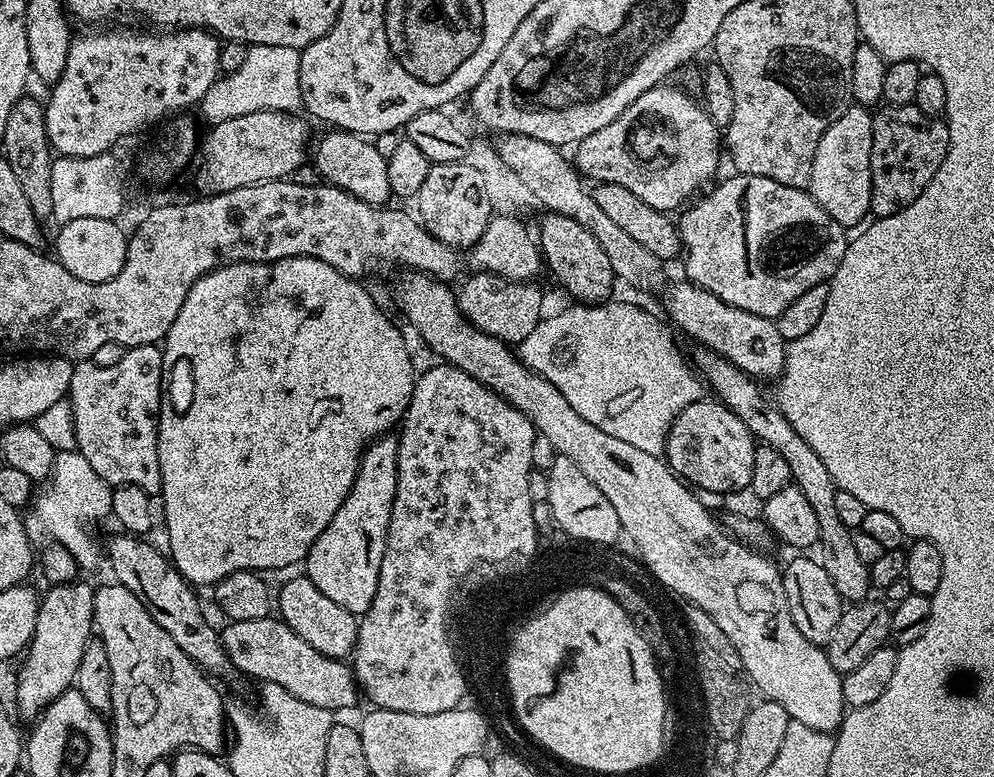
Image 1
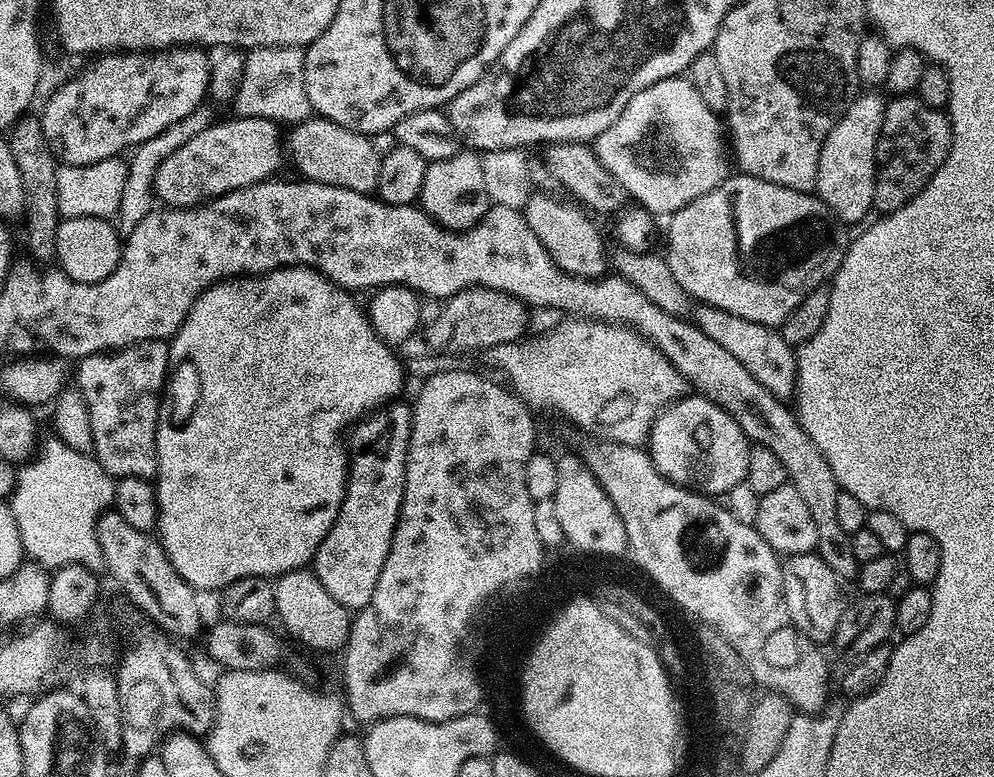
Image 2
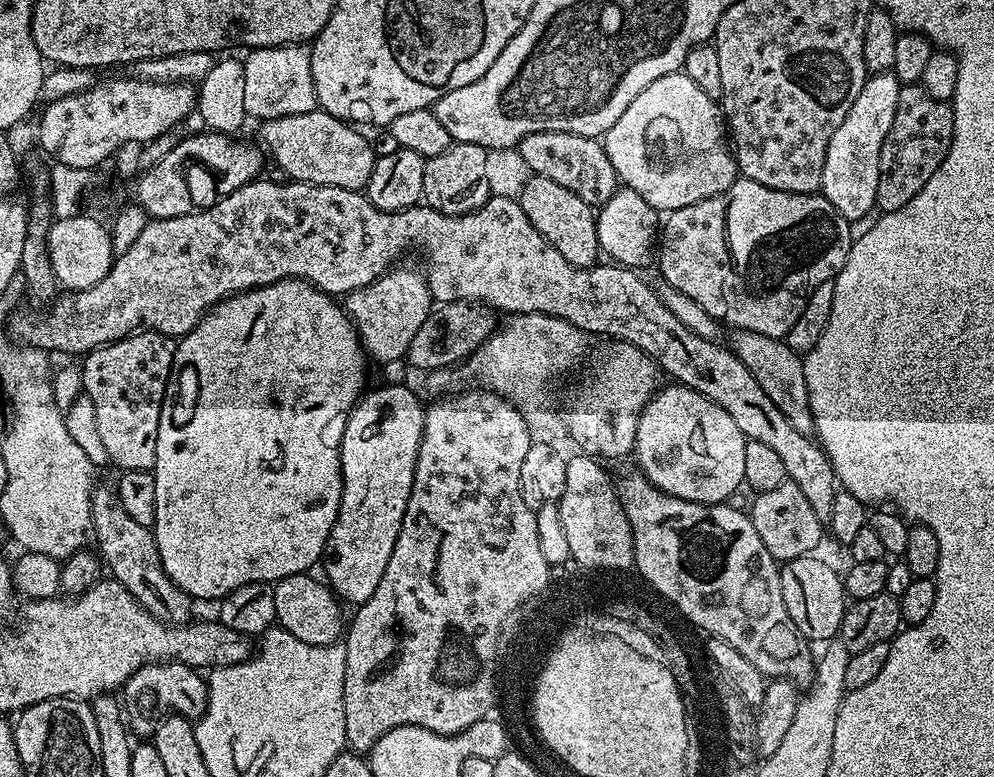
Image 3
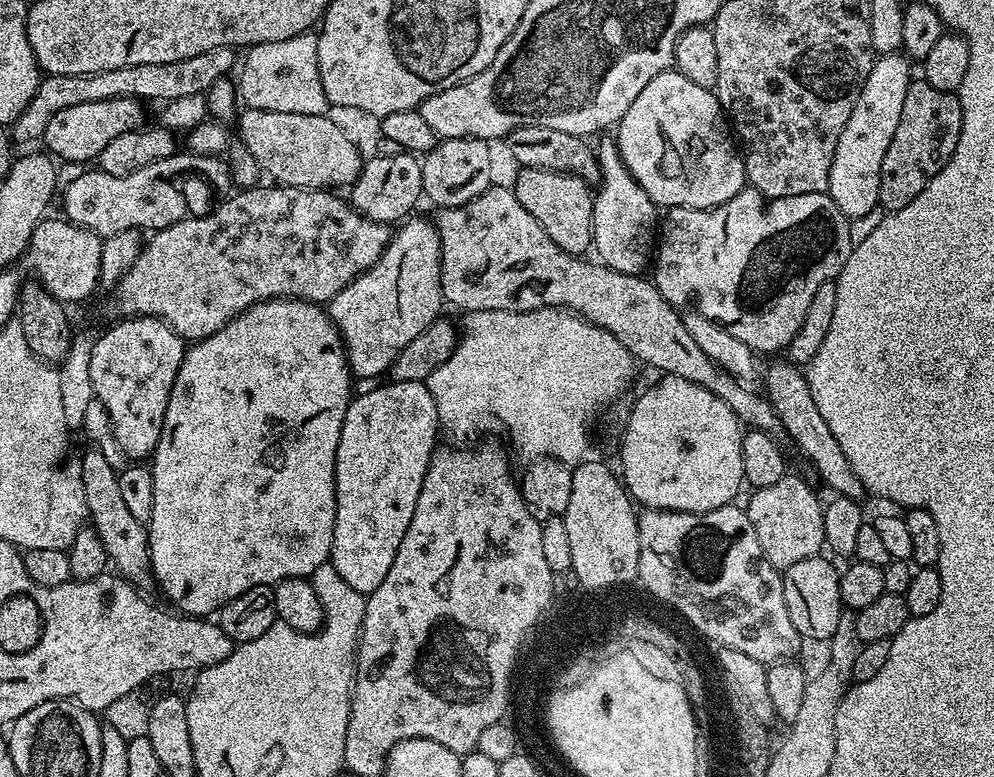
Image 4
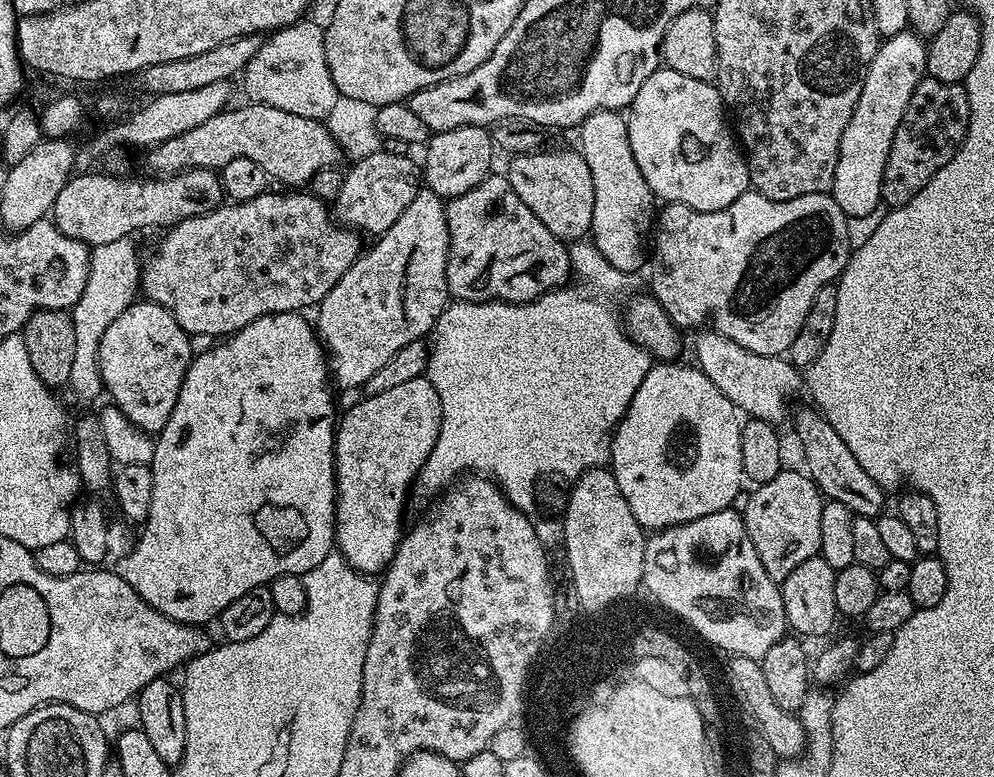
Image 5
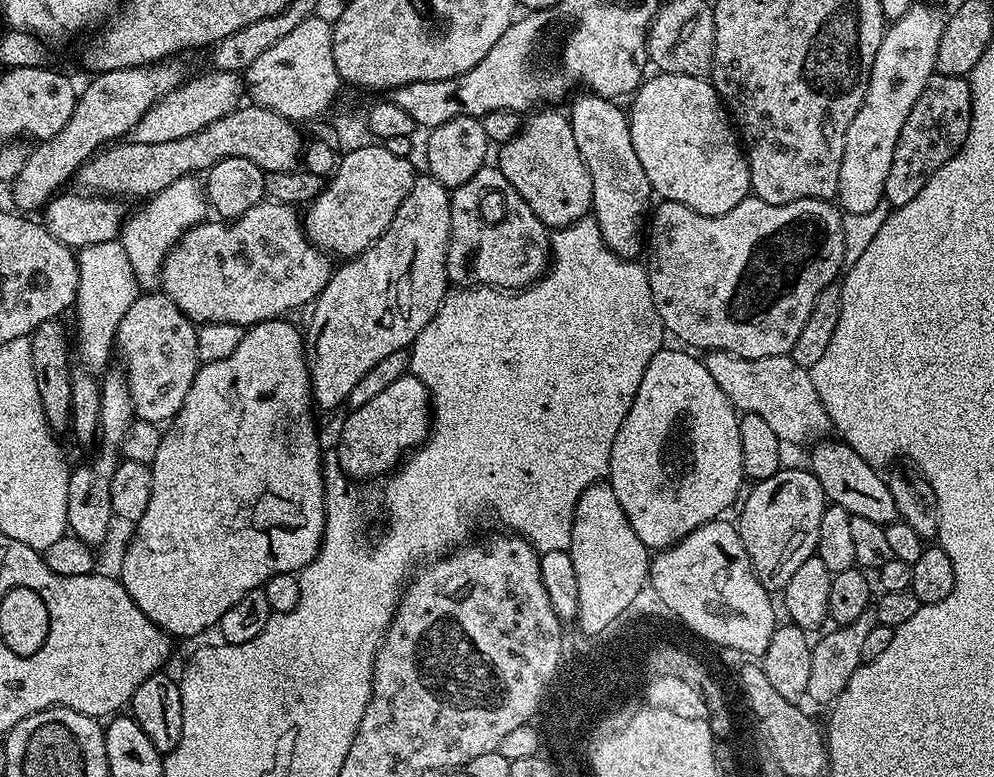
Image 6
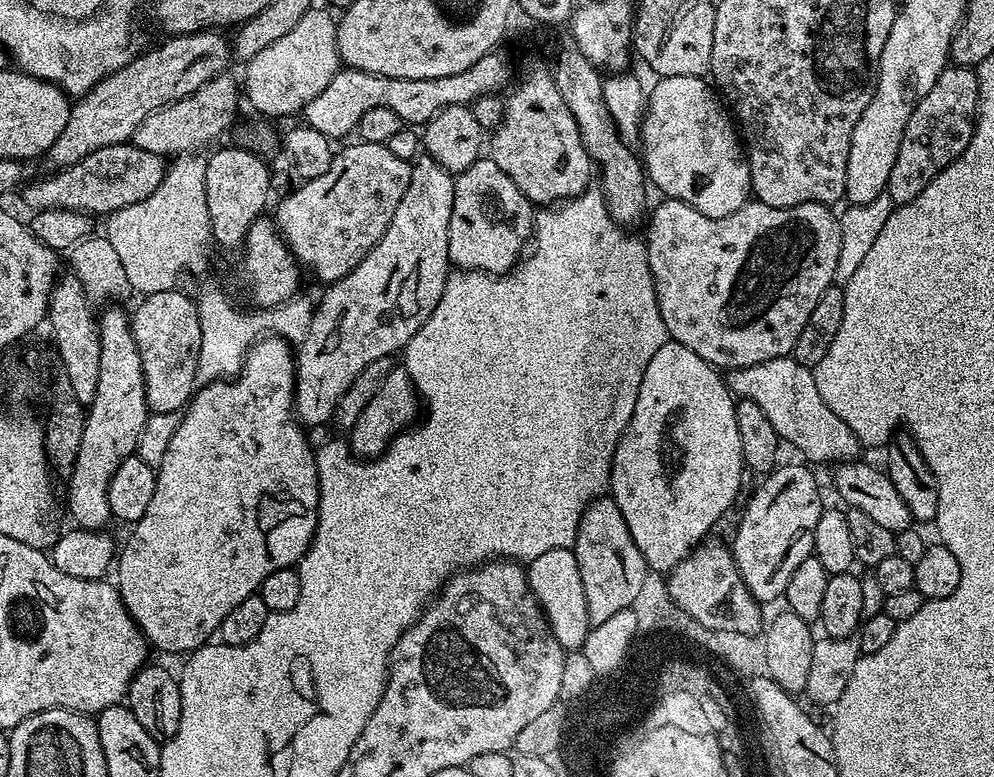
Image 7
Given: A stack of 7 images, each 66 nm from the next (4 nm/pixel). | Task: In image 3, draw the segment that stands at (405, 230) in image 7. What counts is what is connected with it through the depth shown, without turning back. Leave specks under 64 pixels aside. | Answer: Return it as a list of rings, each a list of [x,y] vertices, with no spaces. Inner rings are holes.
[[[400,267],[389,268],[377,280],[357,292],[349,292],[346,297],[348,319],[360,336],[360,345],[371,359],[373,356],[380,364],[388,364],[391,360],[403,361],[407,357],[414,334],[418,334],[422,322],[426,322],[434,307],[425,273]]]

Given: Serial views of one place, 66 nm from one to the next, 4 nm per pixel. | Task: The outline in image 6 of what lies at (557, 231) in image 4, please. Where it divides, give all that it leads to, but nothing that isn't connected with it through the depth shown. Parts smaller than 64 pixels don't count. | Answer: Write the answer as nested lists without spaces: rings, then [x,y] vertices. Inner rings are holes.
[[[544,106],[533,111],[519,132],[498,148],[498,167],[506,174],[506,182],[522,194],[526,206],[534,210],[549,230],[568,228],[574,220],[585,219],[593,211],[590,170],[574,142],[569,117],[560,110],[556,106]]]

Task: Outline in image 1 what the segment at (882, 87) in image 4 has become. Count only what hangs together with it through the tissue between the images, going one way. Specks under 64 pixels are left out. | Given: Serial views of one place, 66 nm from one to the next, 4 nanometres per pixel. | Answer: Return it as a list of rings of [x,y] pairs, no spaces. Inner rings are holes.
[[[849,106],[846,114],[822,134],[818,150],[814,150],[814,170],[810,170],[807,191],[811,192],[814,202],[818,202],[818,206],[844,229],[862,221],[872,206],[872,118],[873,113],[867,107]]]

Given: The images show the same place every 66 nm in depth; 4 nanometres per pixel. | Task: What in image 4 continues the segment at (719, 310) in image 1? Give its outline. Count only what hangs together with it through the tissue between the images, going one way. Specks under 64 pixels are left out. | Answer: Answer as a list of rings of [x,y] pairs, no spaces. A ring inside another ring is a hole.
[[[781,358],[776,360],[764,372],[764,388],[772,409],[780,419],[780,427],[794,443],[800,447],[800,452],[812,463],[814,471],[820,475],[820,480],[838,496],[845,496],[851,500],[860,500],[865,495],[862,482],[858,474],[846,462],[846,454],[842,454],[842,446],[838,446],[838,440],[834,434],[830,434],[830,426],[826,426],[826,418],[822,418],[818,406],[812,397],[812,386],[807,375],[804,376],[797,365]]]

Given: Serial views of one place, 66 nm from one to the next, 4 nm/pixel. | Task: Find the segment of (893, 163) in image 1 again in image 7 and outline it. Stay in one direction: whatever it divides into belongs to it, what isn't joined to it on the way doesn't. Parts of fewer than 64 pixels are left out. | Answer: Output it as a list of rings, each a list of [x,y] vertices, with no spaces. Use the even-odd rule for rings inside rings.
[[[949,66],[942,70],[942,74],[938,74],[928,93],[916,101],[898,146],[898,158],[894,158],[894,170],[890,170],[888,179],[886,193],[893,205],[918,198],[918,194],[930,186],[932,179],[966,150],[976,122],[977,98],[978,78],[975,71]]]

